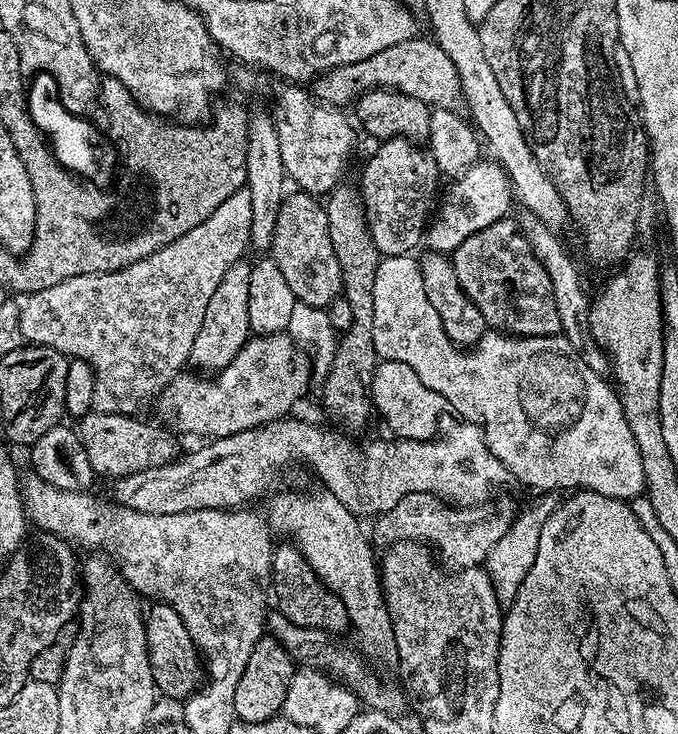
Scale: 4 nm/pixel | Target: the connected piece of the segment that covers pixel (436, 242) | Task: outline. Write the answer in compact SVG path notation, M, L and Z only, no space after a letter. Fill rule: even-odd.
M481 159L465 169L457 180L441 195L426 230L426 244L431 251L452 254L486 226L505 219L510 204L514 202L514 189L509 174L499 161Z

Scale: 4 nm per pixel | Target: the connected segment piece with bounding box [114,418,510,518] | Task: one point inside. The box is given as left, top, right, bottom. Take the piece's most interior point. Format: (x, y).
(227, 471)

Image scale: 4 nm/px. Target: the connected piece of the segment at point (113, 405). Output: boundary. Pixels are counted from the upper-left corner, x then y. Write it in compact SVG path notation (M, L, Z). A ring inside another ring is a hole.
M241 190L230 194L206 222L194 226L182 238L170 242L162 250L134 262L117 272L99 272L98 274L86 274L85 276L75 276L58 286L50 286L46 290L38 290L27 297L28 301L23 301L20 317L22 318L22 334L28 344L44 344L47 348L58 350L63 356L78 360L88 360L90 366L96 374L96 393L94 394L93 409L98 412L117 412L123 416L134 416L143 413L143 408L153 403L159 397L165 386L185 371L189 363L188 355L194 346L194 338L198 338L198 326L202 326L202 317L206 314L206 305L210 303L210 298L214 295L214 290L218 290L218 284L222 282L224 275L232 264L237 264L245 255L244 251L250 248L251 238L251 194L247 190Z

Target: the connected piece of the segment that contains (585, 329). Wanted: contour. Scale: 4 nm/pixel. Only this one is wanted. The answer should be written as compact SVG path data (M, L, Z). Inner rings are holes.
M527 217L527 221L523 221L523 228L527 234L527 240L530 242L534 254L543 262L543 268L548 274L550 274L551 285L554 286L554 300L558 305L558 316L560 322L561 333L566 336L567 340L571 342L579 352L583 352L584 361L595 373L605 375L610 368L610 361L607 357L607 353L603 351L603 348L599 344L595 343L595 340L591 336L589 330L589 310L591 308L591 297L587 296L583 286L582 280L578 274L575 262L568 254L563 242L557 237L559 236L553 229L548 228L539 217Z

